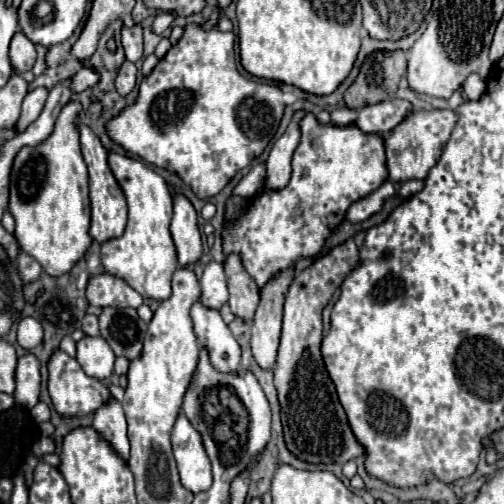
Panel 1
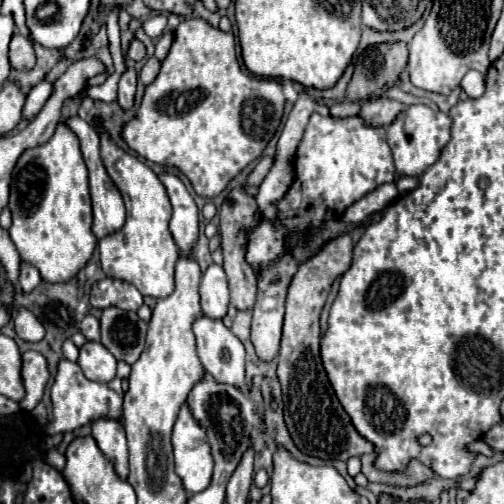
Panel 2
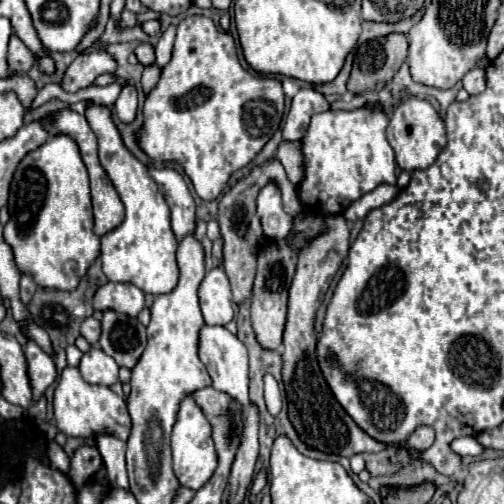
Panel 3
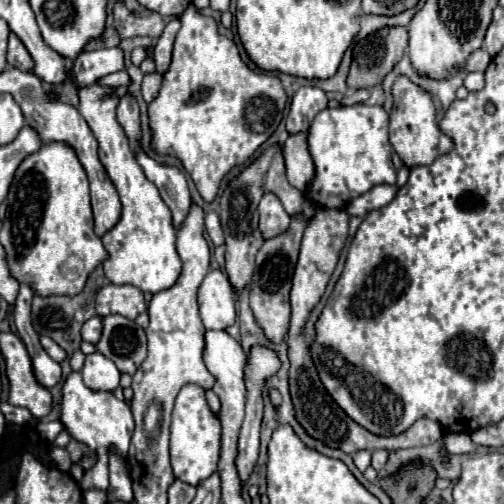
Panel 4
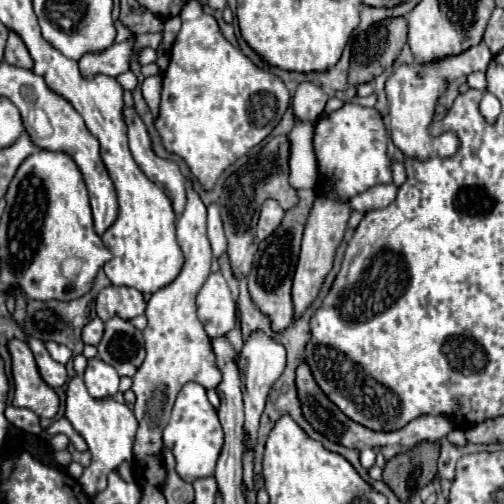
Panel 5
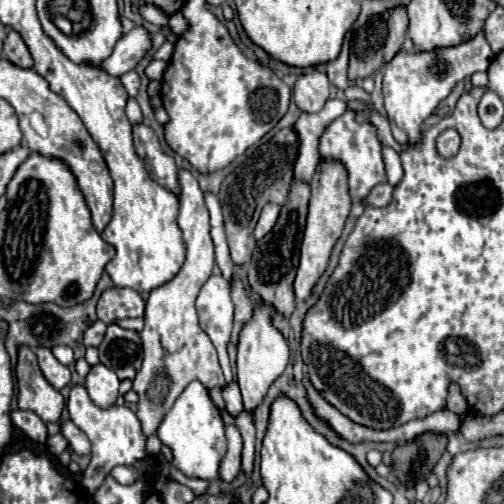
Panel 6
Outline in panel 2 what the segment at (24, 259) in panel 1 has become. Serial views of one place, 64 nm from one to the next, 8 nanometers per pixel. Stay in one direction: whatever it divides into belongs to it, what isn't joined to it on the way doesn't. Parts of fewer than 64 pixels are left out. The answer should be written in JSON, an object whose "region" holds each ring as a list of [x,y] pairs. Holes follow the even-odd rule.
{"region":[[[22,262],[22,268],[20,268],[20,286],[22,286],[22,292],[28,294],[38,284],[40,284],[40,274],[36,272],[36,268],[32,268],[30,264],[24,264]]]}

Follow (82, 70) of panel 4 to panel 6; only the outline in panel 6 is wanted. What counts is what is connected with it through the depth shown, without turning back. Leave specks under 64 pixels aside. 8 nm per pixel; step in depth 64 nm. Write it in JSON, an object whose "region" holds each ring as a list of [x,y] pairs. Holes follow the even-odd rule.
{"region":[[[136,26],[118,40],[112,56],[104,60],[102,70],[112,76],[122,76],[134,70],[136,64],[150,52],[150,48],[152,48],[152,34],[144,26]]]}

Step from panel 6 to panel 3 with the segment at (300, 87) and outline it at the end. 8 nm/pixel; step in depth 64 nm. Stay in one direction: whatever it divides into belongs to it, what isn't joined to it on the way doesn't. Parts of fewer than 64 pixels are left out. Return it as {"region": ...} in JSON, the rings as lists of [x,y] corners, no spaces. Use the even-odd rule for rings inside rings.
{"region":[[[300,88],[300,92],[292,98],[292,106],[284,124],[284,140],[300,140],[310,124],[310,118],[316,112],[329,109],[328,100],[320,92],[314,88]]]}

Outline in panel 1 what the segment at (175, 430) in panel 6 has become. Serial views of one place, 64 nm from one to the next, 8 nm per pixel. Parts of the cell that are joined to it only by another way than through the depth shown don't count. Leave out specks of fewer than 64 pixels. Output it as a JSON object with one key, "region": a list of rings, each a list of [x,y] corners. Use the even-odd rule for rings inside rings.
{"region":[[[180,414],[172,430],[172,448],[184,488],[198,494],[212,486],[212,468],[200,432]]]}

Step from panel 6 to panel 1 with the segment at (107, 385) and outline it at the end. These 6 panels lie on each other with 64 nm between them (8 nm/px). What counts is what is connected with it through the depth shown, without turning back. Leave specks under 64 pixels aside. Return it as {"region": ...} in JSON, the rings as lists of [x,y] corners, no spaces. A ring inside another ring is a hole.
{"region":[[[86,336],[76,344],[76,348],[78,348],[76,360],[88,376],[98,378],[98,380],[110,378],[110,374],[114,372],[116,356],[114,356],[112,348],[108,348],[108,344],[104,344],[104,338]]]}

